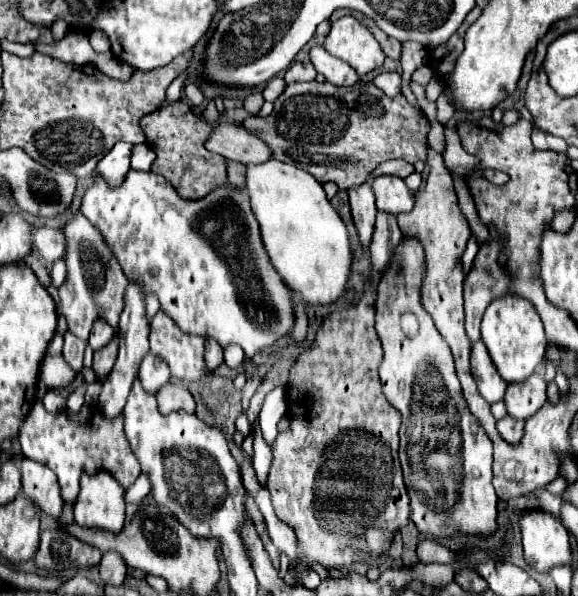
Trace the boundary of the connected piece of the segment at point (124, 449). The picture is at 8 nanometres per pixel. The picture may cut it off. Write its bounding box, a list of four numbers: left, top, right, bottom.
[19,402,141,504]

